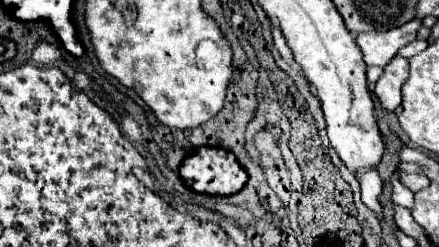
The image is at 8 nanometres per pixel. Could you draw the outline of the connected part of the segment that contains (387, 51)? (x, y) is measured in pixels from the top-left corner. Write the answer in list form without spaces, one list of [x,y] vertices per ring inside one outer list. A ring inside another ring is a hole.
[[[410,21],[402,27],[388,29],[388,31],[370,31],[370,33],[358,33],[356,43],[362,49],[364,63],[368,67],[378,65],[384,67],[400,47],[416,39],[416,31],[422,23],[420,21]]]

